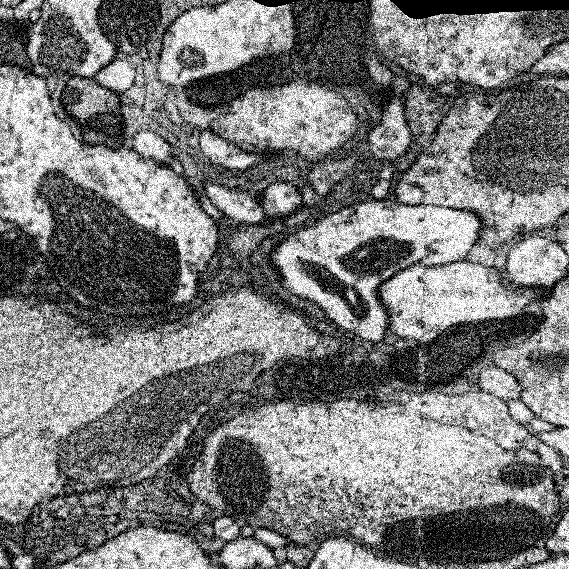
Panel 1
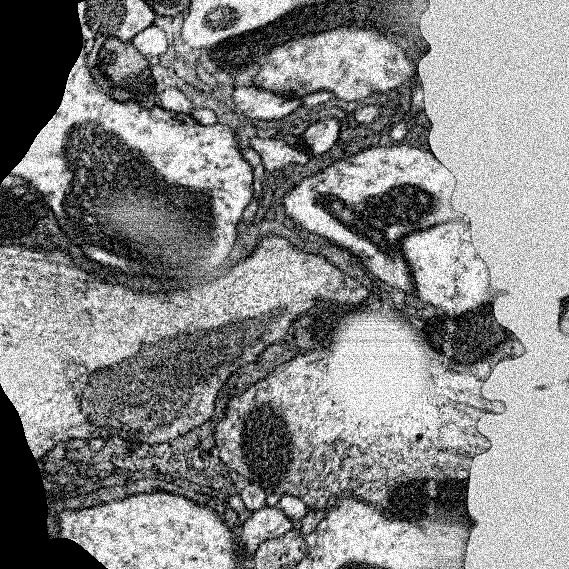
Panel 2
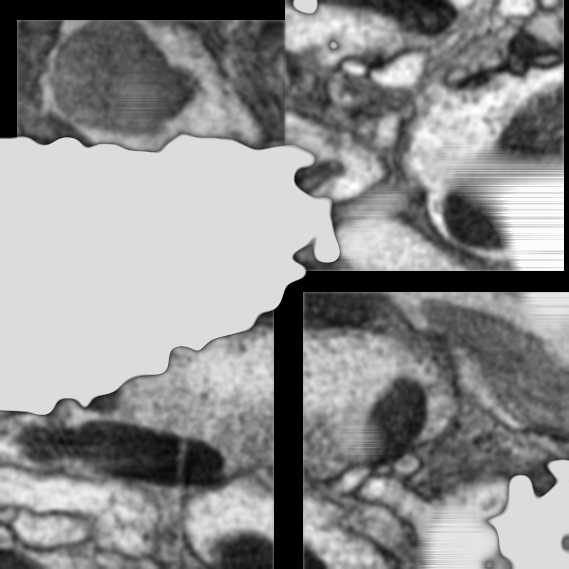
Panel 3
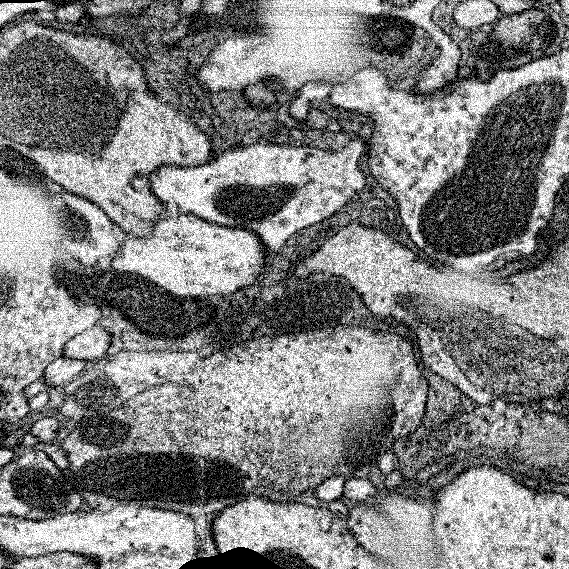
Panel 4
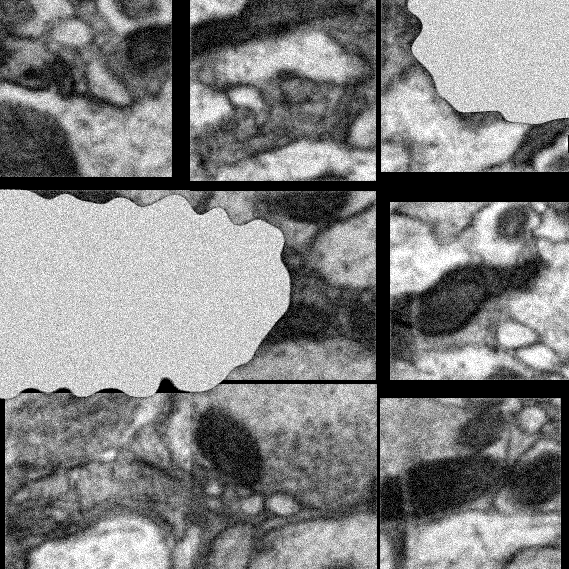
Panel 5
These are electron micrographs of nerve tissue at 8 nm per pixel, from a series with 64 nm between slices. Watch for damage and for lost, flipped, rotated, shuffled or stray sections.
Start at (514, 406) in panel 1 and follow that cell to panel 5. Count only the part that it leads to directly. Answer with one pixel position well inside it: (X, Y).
(541, 357)

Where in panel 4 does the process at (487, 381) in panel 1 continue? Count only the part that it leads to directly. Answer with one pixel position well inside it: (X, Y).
(92, 345)

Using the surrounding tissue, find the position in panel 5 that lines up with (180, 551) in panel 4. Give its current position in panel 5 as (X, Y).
(431, 566)

